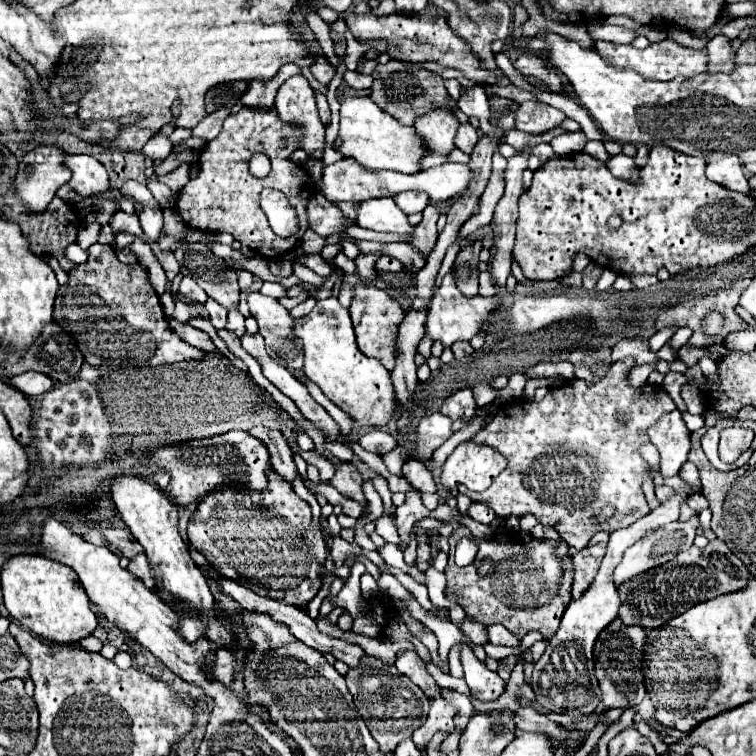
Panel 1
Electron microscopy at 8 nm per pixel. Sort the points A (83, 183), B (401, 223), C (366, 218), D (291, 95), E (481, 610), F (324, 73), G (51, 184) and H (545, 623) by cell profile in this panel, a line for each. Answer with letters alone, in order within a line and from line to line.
A
B C
D
E H
F
G

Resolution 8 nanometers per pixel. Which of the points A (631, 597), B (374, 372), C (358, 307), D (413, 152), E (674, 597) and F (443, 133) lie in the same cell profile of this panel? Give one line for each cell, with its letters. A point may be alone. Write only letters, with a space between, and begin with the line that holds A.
A E
B
C
D
F

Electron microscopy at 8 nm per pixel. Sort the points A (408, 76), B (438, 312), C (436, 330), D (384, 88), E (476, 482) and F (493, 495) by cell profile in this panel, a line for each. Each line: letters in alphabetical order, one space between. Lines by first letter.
A D
B C
E
F

